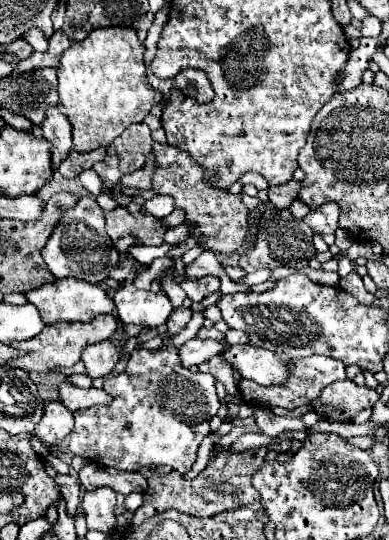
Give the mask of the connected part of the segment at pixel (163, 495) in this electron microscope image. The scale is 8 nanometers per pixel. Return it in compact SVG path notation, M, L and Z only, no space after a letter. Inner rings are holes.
M231 447L217 449L217 455L213 459L209 459L209 465L205 467L205 471L201 471L199 477L195 477L191 481L185 479L183 475L179 475L177 471L171 471L165 477L151 477L147 491L143 493L145 501L139 507L139 511L135 511L133 523L141 523L141 521L145 521L145 517L163 513L167 509L179 509L181 513L187 513L193 517L211 517L221 511L237 509L241 505L249 505L249 503L257 503L259 493L251 485L251 475L265 461L267 451L269 451L269 447L251 447L245 451L237 451L237 453L233 453ZM221 483L229 483L233 487L233 491L231 493L221 491L219 489Z

